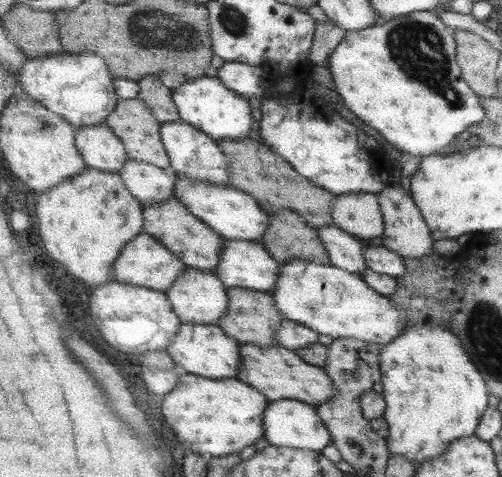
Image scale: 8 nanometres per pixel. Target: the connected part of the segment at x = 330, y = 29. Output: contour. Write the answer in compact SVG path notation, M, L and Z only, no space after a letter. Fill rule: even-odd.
M330 19L318 23L310 60L319 66L328 67L332 51L335 51L338 43L343 41L347 33L343 27L339 27Z

